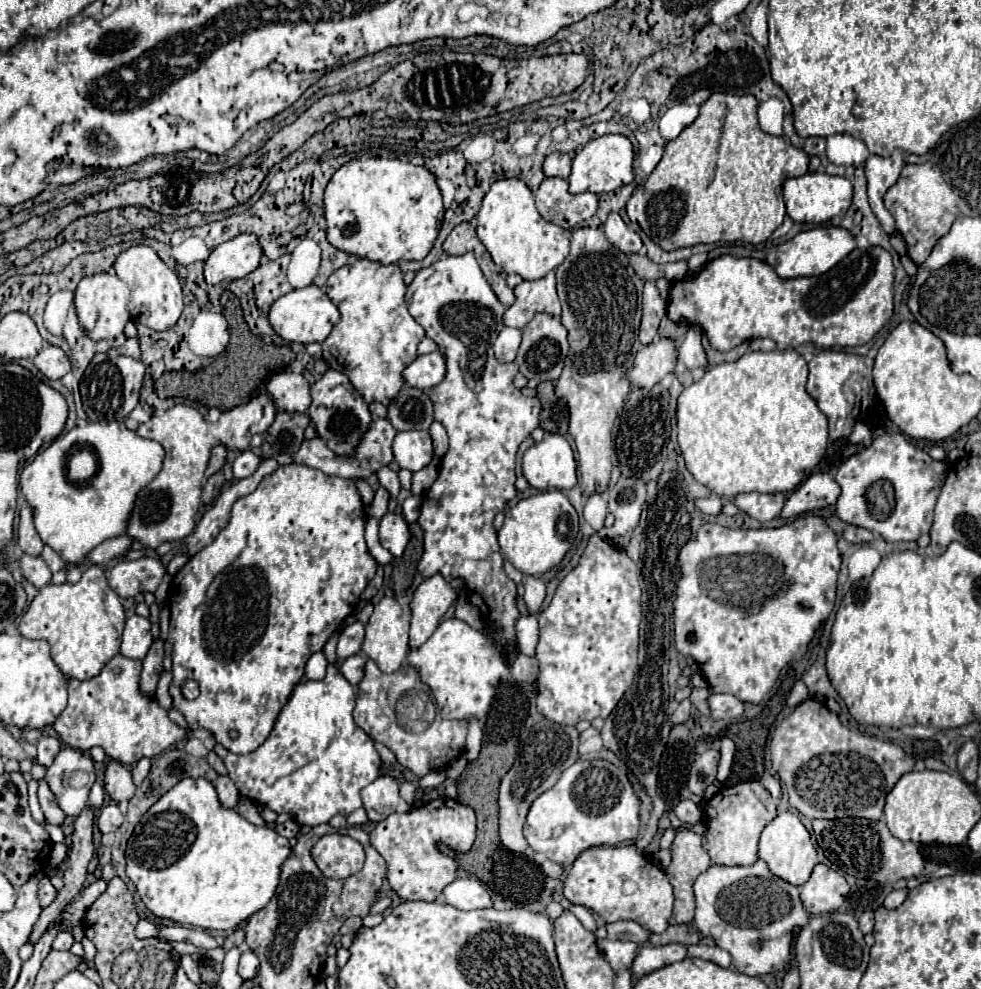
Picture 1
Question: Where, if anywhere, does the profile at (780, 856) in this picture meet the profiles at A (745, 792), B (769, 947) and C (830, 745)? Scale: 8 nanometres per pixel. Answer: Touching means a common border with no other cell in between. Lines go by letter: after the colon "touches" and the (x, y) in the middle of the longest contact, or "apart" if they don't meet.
A: touches (762, 832)
B: touches (777, 875)
C: touches (795, 812)

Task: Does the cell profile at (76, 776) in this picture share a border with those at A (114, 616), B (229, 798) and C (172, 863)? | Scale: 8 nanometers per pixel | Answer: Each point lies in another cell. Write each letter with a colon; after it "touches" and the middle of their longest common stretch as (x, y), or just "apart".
A: apart
B: apart
C: apart

